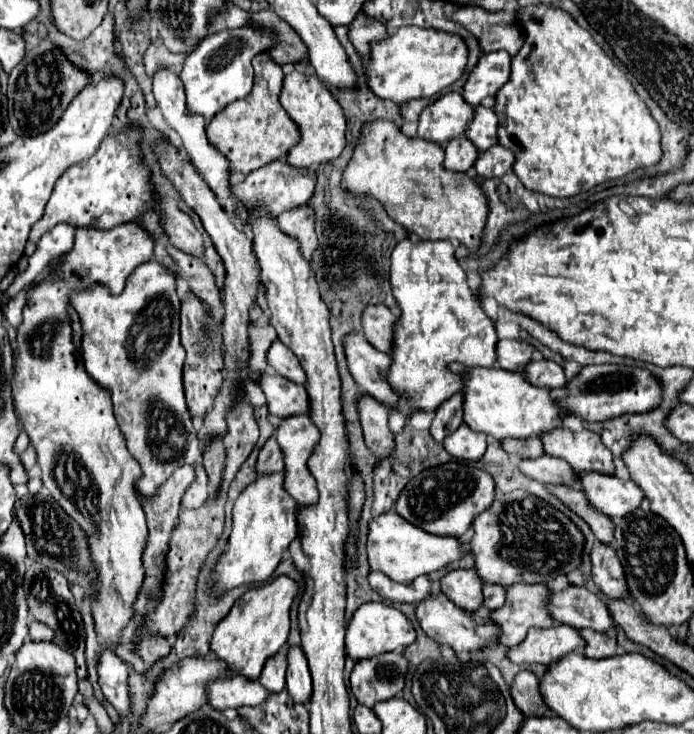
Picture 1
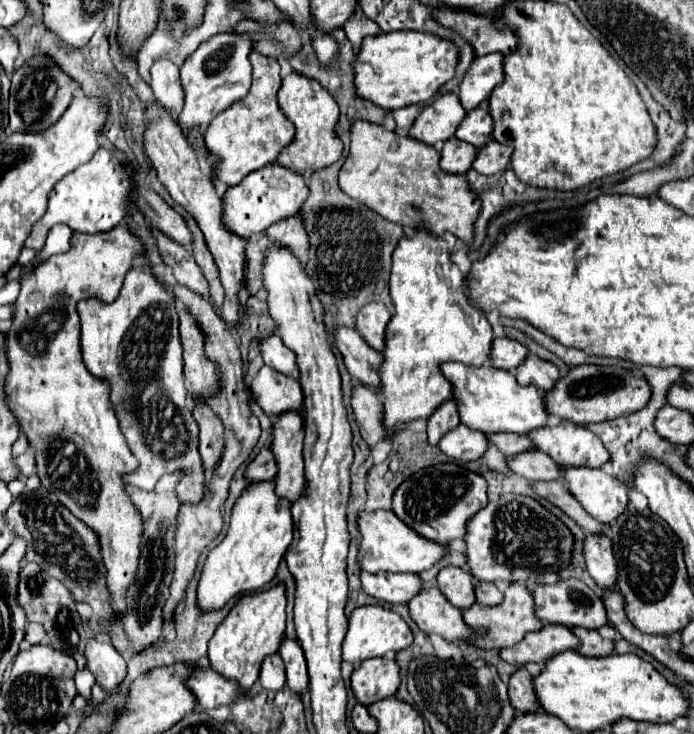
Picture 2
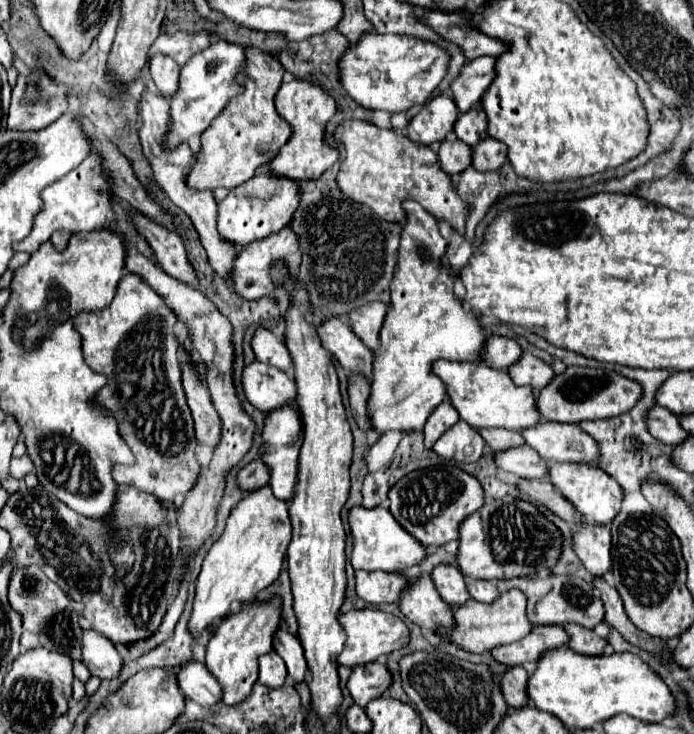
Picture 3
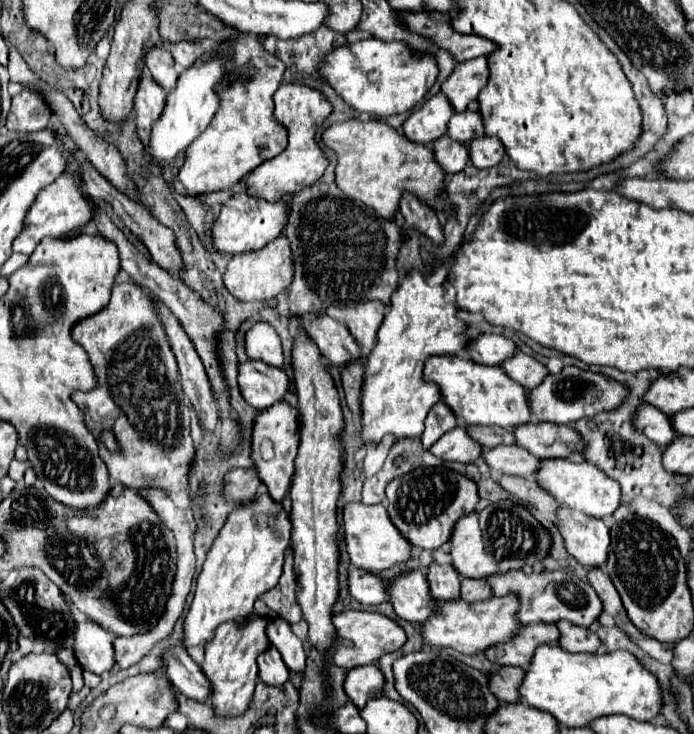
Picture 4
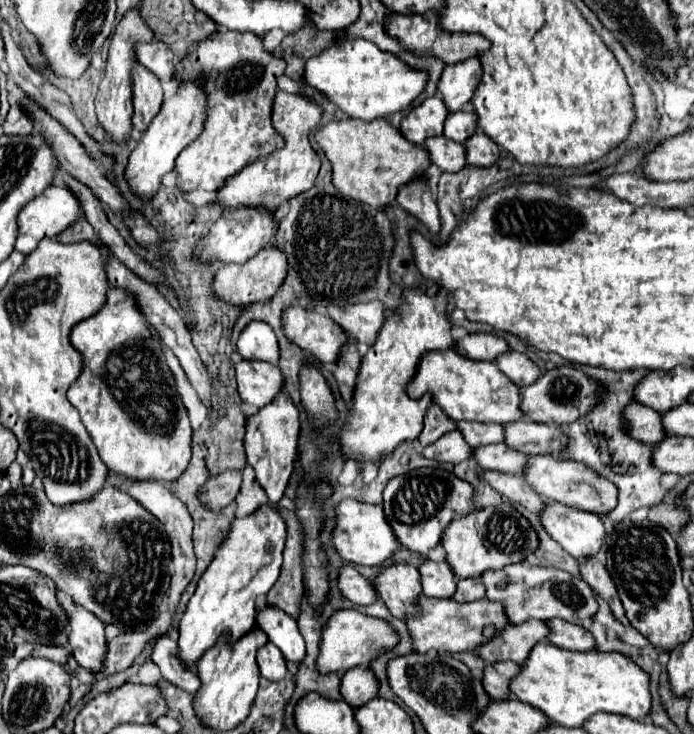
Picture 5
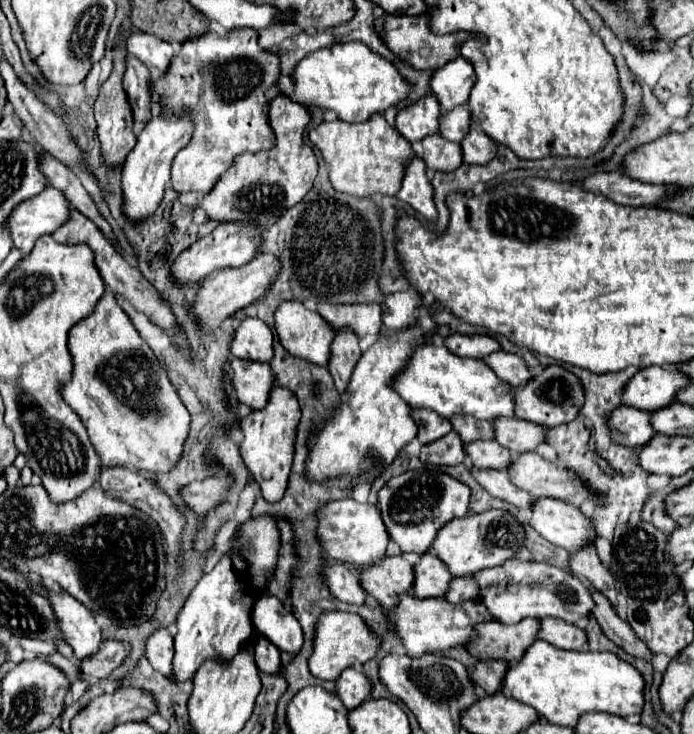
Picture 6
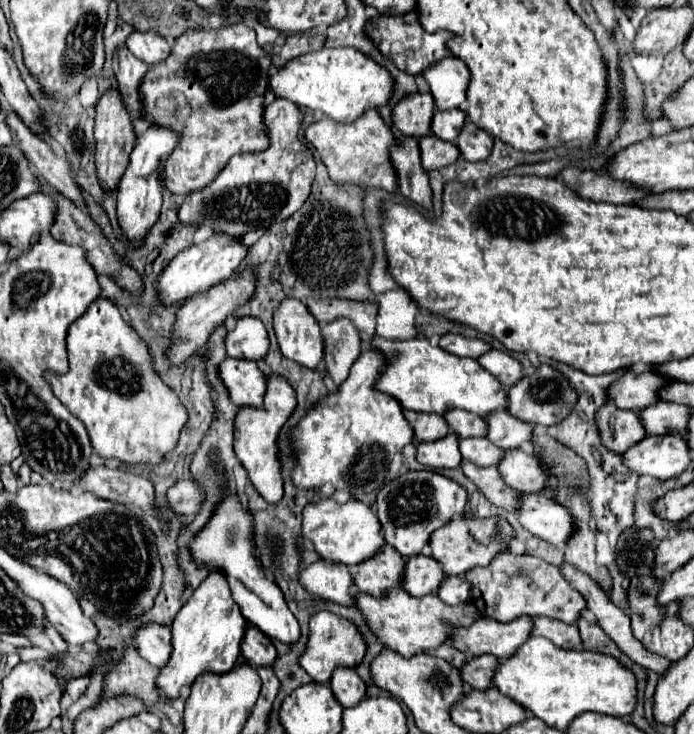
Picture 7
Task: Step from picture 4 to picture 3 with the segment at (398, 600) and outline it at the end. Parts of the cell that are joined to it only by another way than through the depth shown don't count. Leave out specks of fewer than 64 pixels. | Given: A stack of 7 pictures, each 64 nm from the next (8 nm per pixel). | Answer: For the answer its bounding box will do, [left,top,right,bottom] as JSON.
[400,574,454,630]

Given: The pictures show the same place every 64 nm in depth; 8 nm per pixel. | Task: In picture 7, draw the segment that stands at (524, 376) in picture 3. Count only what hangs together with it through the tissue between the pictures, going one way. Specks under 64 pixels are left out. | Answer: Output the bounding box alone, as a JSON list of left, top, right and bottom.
[478,350,524,388]

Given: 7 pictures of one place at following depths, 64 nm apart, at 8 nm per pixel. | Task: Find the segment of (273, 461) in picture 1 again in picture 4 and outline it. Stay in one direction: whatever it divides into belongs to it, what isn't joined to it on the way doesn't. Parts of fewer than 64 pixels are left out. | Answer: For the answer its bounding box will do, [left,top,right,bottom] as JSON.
[226,466,262,502]

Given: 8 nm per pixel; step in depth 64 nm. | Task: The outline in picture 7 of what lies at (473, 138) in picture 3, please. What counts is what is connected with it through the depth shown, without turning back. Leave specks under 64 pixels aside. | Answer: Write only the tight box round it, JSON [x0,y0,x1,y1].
[434,108,466,142]

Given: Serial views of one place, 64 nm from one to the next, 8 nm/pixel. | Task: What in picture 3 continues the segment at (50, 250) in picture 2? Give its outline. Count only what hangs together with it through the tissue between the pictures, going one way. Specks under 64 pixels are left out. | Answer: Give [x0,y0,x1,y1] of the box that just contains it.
[50,230,70,250]

